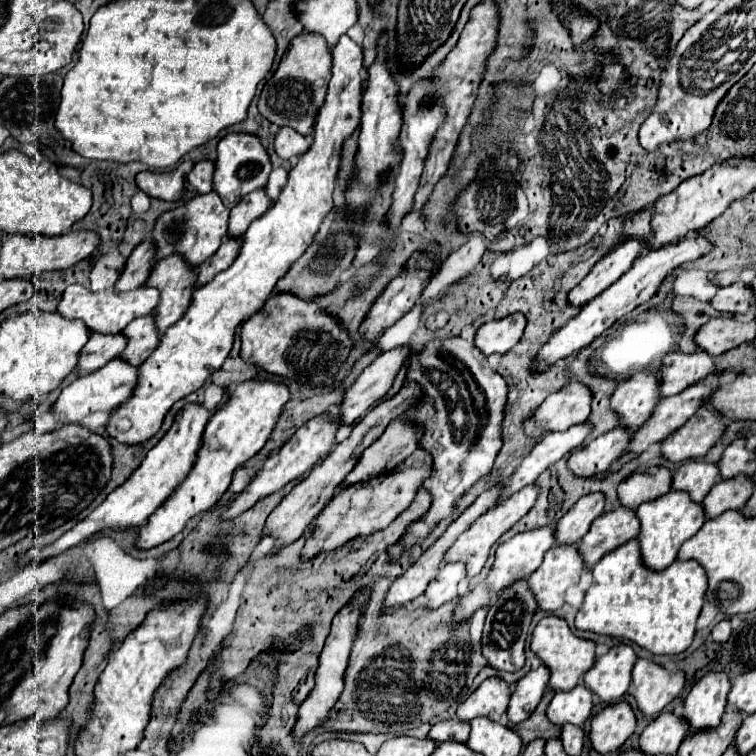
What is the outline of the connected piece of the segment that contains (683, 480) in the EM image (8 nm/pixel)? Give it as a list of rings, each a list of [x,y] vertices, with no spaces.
[[[686,461],[682,467],[672,475],[672,489],[686,491],[694,503],[700,503],[702,497],[712,489],[718,481],[718,465],[716,463],[700,463],[700,461]]]

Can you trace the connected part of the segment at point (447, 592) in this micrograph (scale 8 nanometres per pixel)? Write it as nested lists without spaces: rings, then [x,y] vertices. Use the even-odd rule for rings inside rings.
[[[444,565],[438,575],[430,581],[428,589],[426,589],[426,609],[438,609],[444,603],[452,601],[458,593],[456,593],[456,585],[460,579],[466,577],[466,571],[462,569],[462,565]]]

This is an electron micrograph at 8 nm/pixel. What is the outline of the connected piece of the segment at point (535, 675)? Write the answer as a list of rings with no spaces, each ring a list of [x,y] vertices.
[[[540,665],[536,671],[526,673],[518,683],[516,689],[510,695],[510,705],[506,709],[508,715],[508,725],[518,725],[530,717],[530,713],[536,709],[540,703],[544,691],[546,691],[546,681],[550,679],[550,671]]]

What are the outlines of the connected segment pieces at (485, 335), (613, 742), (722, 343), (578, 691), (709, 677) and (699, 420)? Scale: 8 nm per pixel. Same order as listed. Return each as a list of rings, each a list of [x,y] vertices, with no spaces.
[[[514,313],[510,317],[504,317],[502,321],[486,321],[478,331],[474,345],[488,357],[492,353],[506,353],[510,347],[514,347],[520,337],[522,329],[526,327],[526,317],[520,313]]]
[[[626,701],[608,705],[592,719],[590,743],[592,747],[606,755],[616,751],[636,729],[636,717]]]
[[[710,319],[702,329],[698,329],[694,343],[700,351],[710,355],[722,355],[728,349],[734,349],[742,343],[748,343],[754,337],[754,321],[740,323],[738,319]]]
[[[584,685],[556,693],[546,709],[546,717],[554,725],[582,725],[592,711],[592,693]]]
[[[706,673],[684,699],[682,719],[694,731],[714,729],[720,725],[726,709],[726,693],[730,691],[730,679],[726,673]]]
[[[704,407],[660,443],[660,455],[670,463],[682,463],[686,459],[702,457],[722,437],[722,433],[722,415]]]

